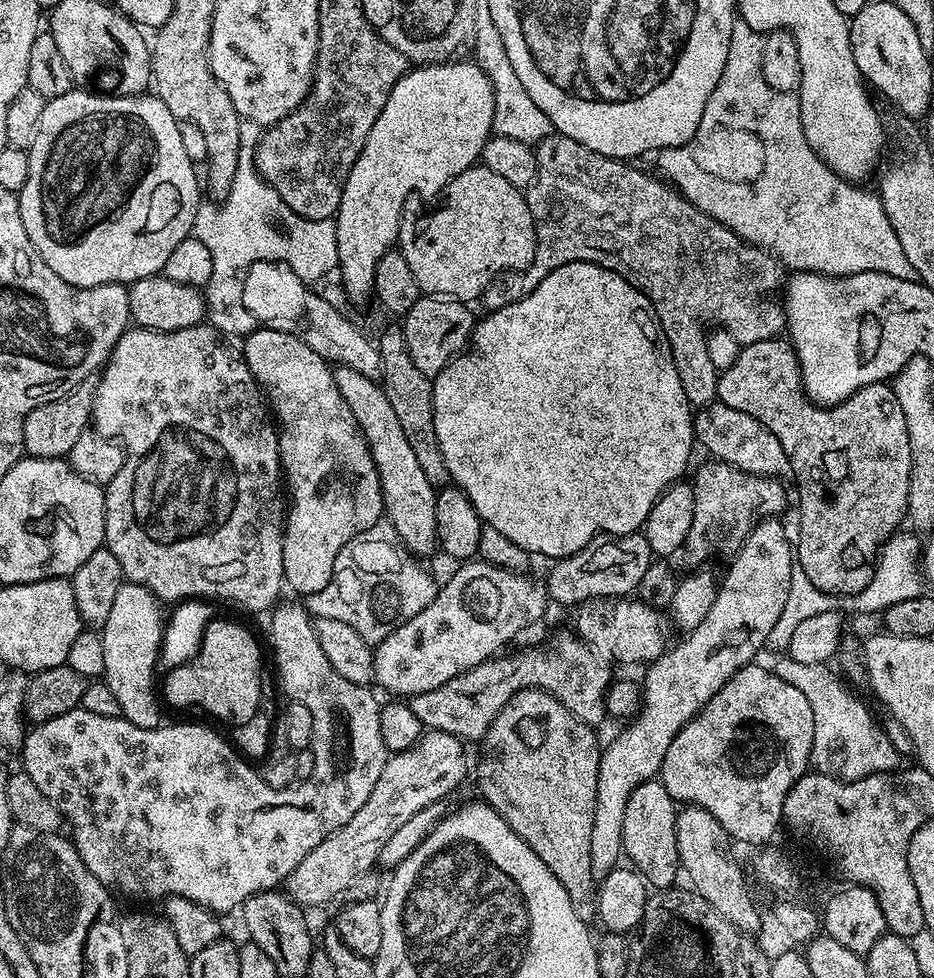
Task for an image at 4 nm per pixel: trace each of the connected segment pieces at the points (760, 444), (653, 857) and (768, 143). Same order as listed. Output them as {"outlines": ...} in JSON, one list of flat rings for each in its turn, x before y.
{"outlines":[[[719,400,713,401,707,407,699,409,693,417,693,437,710,452,713,459,732,464,744,472,755,476,771,476,785,478,791,475,792,467,782,444,770,434,760,421,750,415,726,406]],[[659,779,648,780,630,794,626,802,626,822,624,823,623,855,630,859,635,868,649,885,664,890,676,880,680,868,680,855,676,841,676,814,678,808,672,795,664,789]],[[737,18,730,30,730,50,726,53,726,66,722,66,722,78,718,78,718,86,714,86,714,94,706,98,706,110,702,110,702,118,698,122,698,130,682,146,673,148,661,148,655,153,654,159,660,167,659,175,667,183,671,184,680,195,685,196,689,202,710,218,714,218,722,226,726,226,734,235,739,236,747,244,754,244,758,248,763,248,765,252,784,260,796,270,808,272,823,272,825,276,849,276,855,272,881,272,890,274,894,278,903,280,916,280,917,274,914,266,903,253,902,244,898,240,894,226,890,224,886,210,880,201,879,195,875,191,867,192,864,186,859,183,845,180,842,176,837,176,834,169,829,168,821,160,820,156,806,142,806,134,802,130,802,118,800,117,800,98,796,92,779,92,774,90,766,82,762,74,762,46,764,36,754,30,744,20]]]}

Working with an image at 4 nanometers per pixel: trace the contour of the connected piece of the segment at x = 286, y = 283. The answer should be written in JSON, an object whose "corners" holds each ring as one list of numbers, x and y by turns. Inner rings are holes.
{"corners":[[260,260,251,264,242,286,243,311,249,312,257,325,270,330,282,330,282,334,294,334,310,350,314,350,323,360,335,362,348,368,364,368,366,378,379,381,384,375,379,347,364,337,359,326,347,320,330,301,316,293,313,285,306,283,290,266,277,260]]}

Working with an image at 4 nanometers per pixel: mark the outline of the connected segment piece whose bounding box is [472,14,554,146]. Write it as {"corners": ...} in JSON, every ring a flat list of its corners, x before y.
{"corners":[[487,14,477,17,475,42,472,50,473,53,476,52,477,57,475,56,475,59,480,68,491,78,492,89,495,94,493,131,499,136,514,138,515,141,533,146,553,135,552,123,546,114,542,113,542,110,534,104,530,94,526,93,526,88,522,86,522,82,519,81,514,71,514,66,510,64,510,58,506,55,506,46,502,42,502,36]]}

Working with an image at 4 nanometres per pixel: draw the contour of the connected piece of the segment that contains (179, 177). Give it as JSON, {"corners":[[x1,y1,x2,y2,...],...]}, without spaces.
{"corners":[[73,90,62,94,58,98,47,101,42,110,42,122,38,122,38,138,34,138,32,147,27,149,30,158,30,178,26,178,26,186,20,193,20,213,22,226,26,226,26,234,30,234,30,242,38,250,42,262,58,274,66,282,79,288,93,288,103,284,132,284,147,276,163,273,166,258,170,258,174,246,182,242,193,231,196,222,196,211,201,206,200,180,196,177,197,165,186,154,182,147,181,121,170,114,163,100,155,94,141,94,139,96,110,96,95,90]]}

